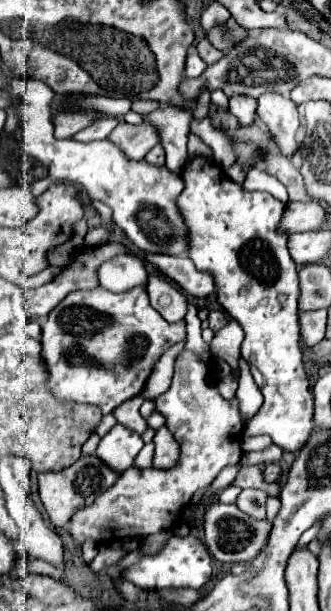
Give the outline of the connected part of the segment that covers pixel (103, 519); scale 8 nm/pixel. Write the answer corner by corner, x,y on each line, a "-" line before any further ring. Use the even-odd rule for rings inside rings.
185,350
177,356
171,388
155,398
157,410
167,418
165,426
181,444
181,460
177,468
141,470
133,466
129,472
123,472
111,488
97,496
93,504
71,516
67,530
79,544
87,540
97,540
97,544
101,544
121,538
141,538
169,530
199,488
207,488
223,466
239,462
243,454
243,418
239,416
239,402
223,400
217,386
213,386
209,372
209,364
199,360
193,352

